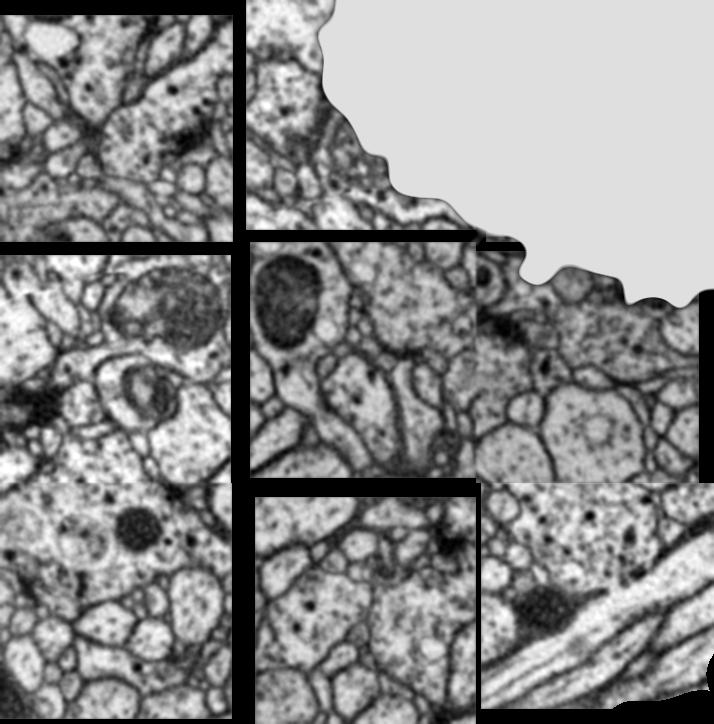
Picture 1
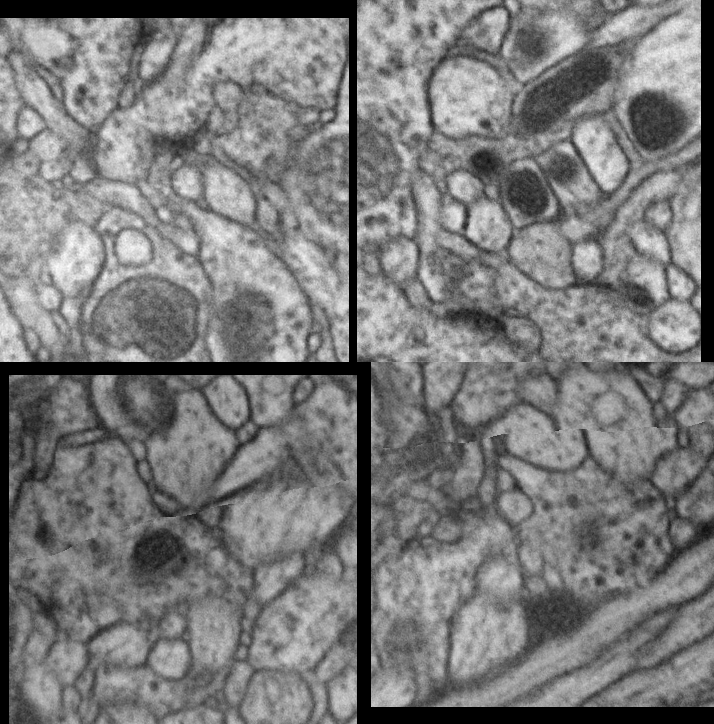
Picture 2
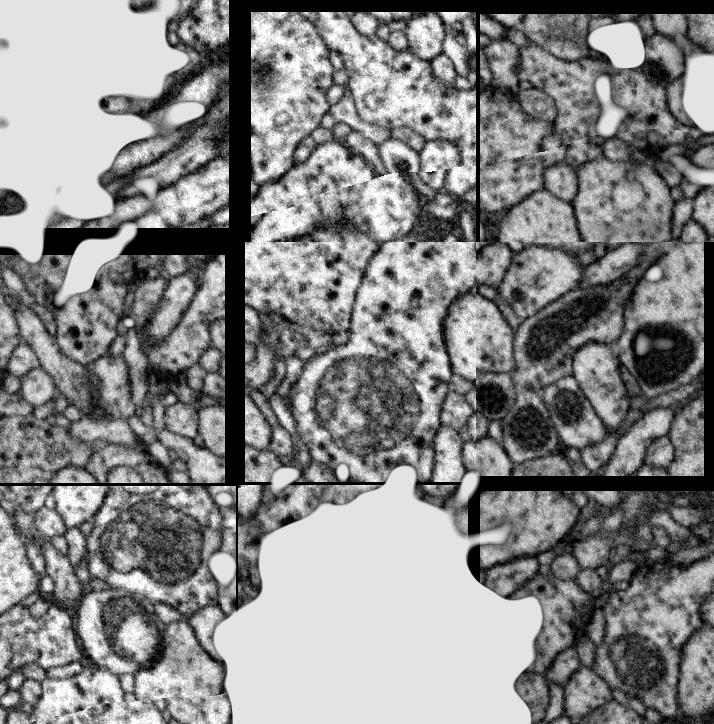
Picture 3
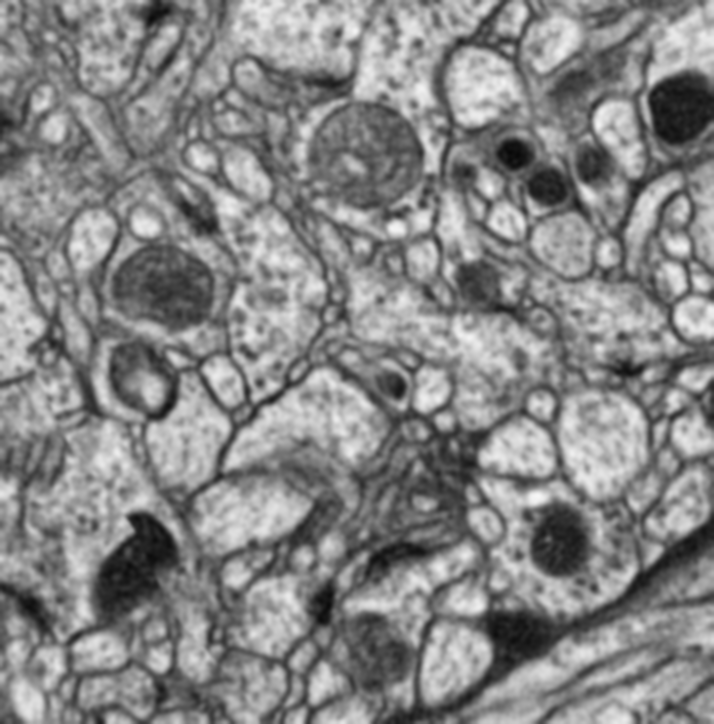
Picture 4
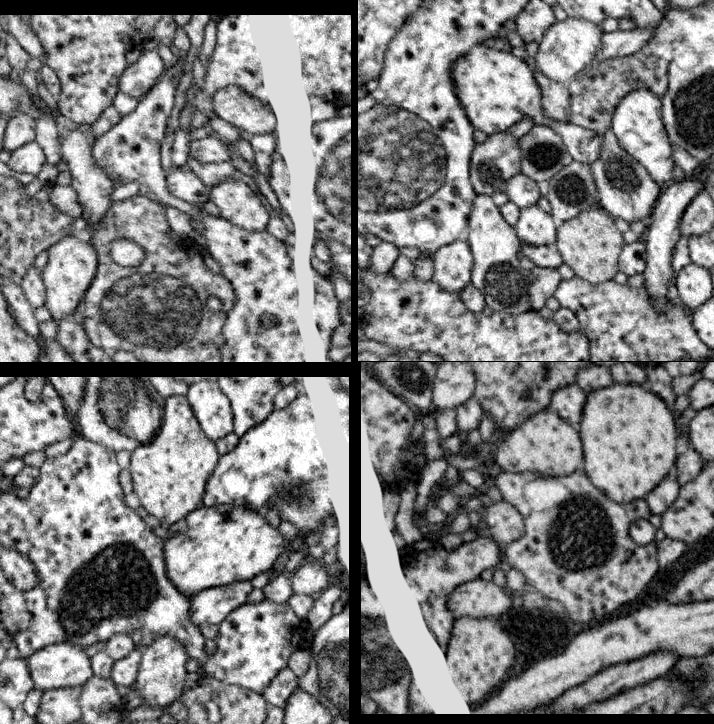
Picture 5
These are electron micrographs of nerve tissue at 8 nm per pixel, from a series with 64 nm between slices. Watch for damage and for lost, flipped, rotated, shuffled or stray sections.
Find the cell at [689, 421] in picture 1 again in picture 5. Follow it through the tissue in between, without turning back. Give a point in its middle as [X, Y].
[713, 434]

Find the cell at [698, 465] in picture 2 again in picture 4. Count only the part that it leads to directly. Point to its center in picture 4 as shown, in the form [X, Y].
[647, 493]

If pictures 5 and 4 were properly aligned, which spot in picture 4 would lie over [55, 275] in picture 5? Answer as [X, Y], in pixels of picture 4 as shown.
[78, 247]

